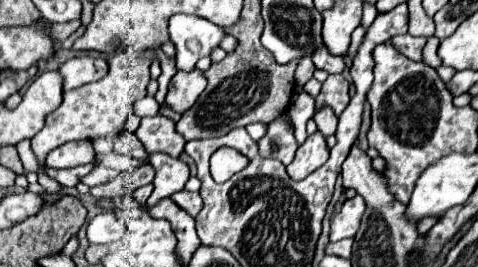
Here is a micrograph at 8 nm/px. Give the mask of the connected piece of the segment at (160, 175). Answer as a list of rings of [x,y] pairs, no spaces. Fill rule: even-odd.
[[[155,154],[149,156],[149,164],[153,164],[155,168],[155,178],[153,178],[153,194],[147,200],[147,208],[155,206],[161,198],[171,196],[173,192],[183,190],[185,182],[189,180],[189,166],[179,160],[179,158],[171,158],[167,154]]]

